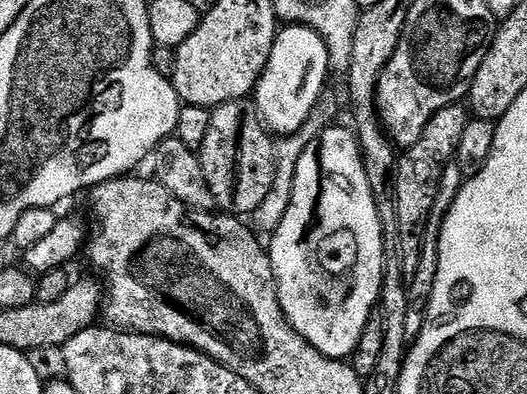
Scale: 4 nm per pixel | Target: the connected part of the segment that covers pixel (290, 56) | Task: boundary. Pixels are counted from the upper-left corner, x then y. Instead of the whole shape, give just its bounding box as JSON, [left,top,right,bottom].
[253,24,329,135]

